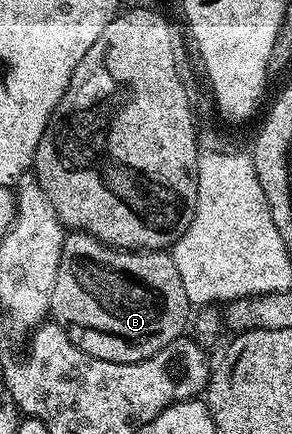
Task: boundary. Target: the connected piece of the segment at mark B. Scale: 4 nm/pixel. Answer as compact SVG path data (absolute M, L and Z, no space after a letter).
M70 231L63 242L63 254L59 262L59 274L55 274L55 290L51 290L51 302L49 310L52 319L64 328L72 344L78 344L87 354L91 354L100 360L115 362L116 364L134 364L140 360L151 358L163 346L175 342L186 331L185 323L189 320L191 305L187 298L187 290L183 290L183 281L179 278L179 270L175 270L175 262L172 255L165 250L122 250L120 248L110 248L96 240L91 234Z

